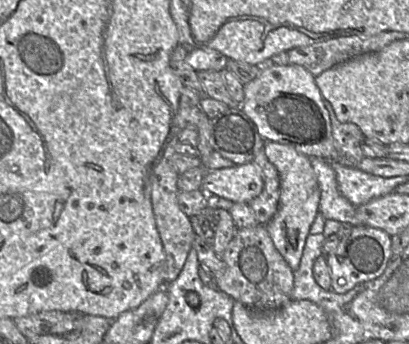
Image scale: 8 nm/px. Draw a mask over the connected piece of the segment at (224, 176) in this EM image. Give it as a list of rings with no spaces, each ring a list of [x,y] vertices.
[[[254,163],[234,165],[229,168],[207,170],[202,179],[201,189],[207,195],[232,201],[249,203],[263,190],[262,171]]]

